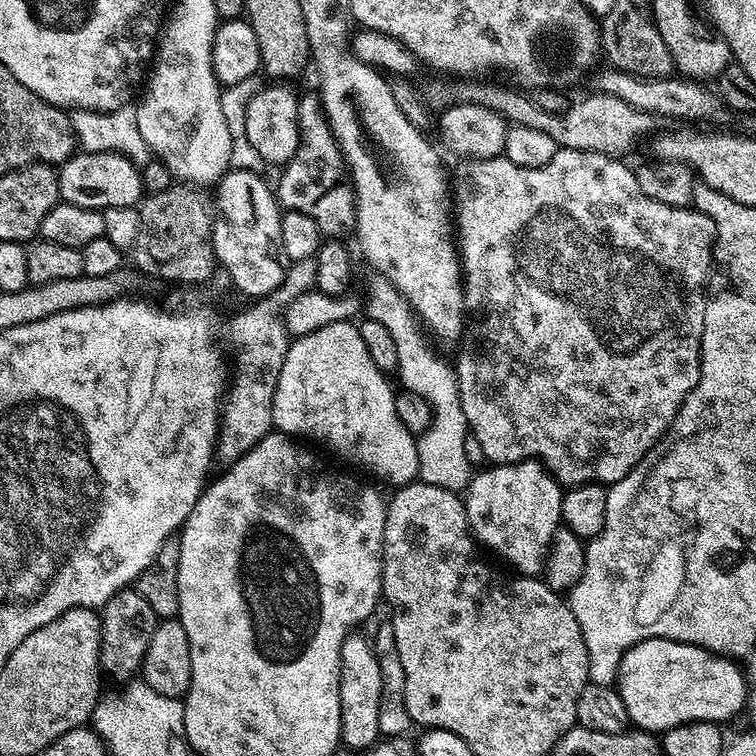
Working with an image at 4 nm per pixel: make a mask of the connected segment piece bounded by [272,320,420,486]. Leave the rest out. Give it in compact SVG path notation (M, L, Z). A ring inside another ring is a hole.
M352 320L322 326L322 330L295 337L289 343L282 374L278 374L278 386L274 390L272 427L293 438L309 436L312 440L321 440L342 459L373 472L391 486L413 483L420 475L417 437L411 436L406 426L398 422L398 410L394 410L396 392L388 385L388 380L389 377L374 366L374 358L370 358L370 350L366 350L366 342L362 342L359 327Z

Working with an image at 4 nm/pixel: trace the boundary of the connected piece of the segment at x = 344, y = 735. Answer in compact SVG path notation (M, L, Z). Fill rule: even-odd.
M349 634L340 651L340 739L343 747L367 750L381 739L378 710L382 698L382 670L371 639Z

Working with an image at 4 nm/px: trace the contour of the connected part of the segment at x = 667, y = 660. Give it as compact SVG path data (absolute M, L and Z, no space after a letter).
M650 638L638 642L624 651L624 657L616 671L614 681L622 702L626 702L628 719L637 729L653 734L663 734L679 724L689 724L699 720L725 722L731 716L745 711L750 691L745 673L737 661L708 652L696 644L683 644L677 640Z

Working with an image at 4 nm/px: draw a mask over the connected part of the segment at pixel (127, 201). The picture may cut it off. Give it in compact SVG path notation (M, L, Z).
M77 151L59 165L60 199L65 204L106 209L110 206L136 206L145 195L142 172L121 152Z

